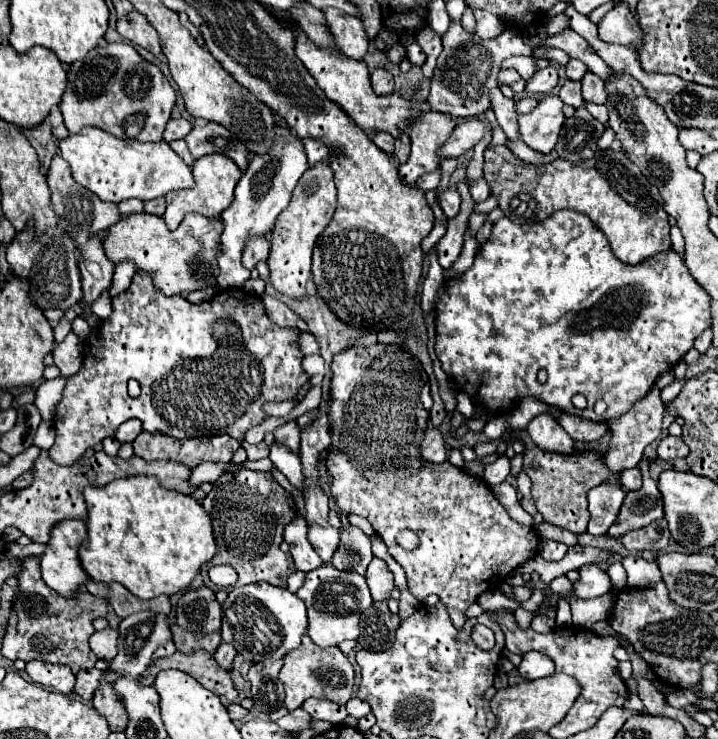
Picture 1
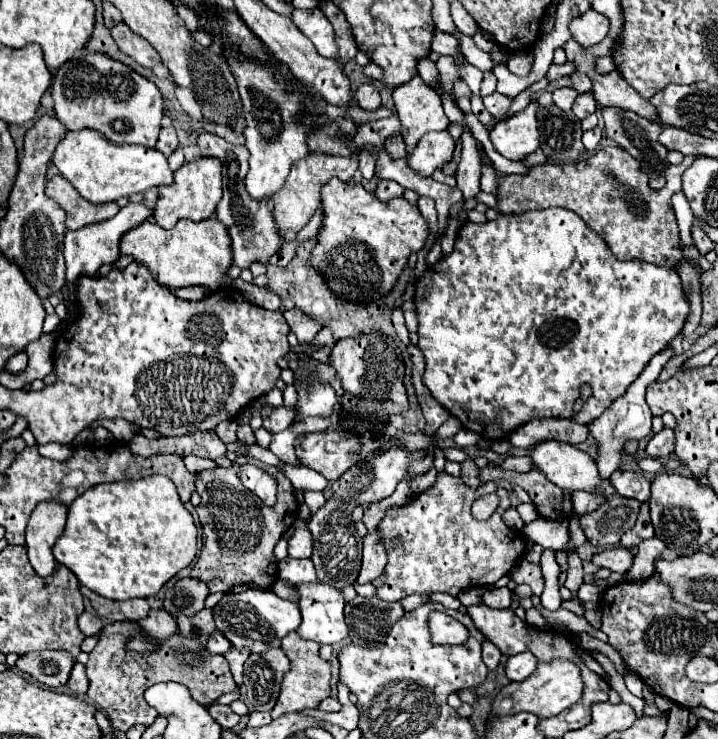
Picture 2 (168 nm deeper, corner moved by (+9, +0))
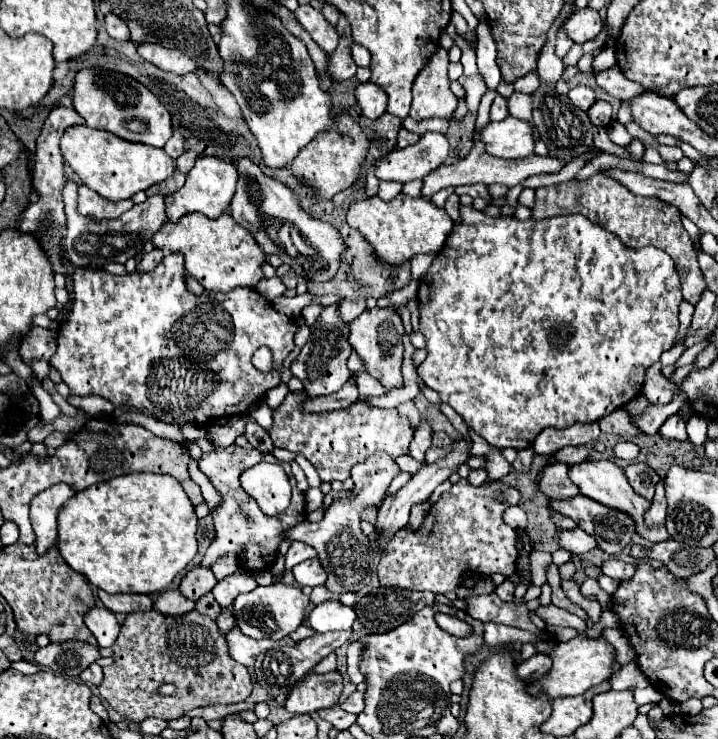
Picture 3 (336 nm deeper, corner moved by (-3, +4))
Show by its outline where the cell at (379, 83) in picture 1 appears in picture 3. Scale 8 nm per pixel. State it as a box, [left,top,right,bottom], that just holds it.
[356,82,388,120]

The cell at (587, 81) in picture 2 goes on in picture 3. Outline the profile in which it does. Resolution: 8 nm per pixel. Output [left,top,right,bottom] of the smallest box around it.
[594,66,644,100]

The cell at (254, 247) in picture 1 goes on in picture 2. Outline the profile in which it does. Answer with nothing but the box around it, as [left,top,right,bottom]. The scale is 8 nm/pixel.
[198,132,284,268]

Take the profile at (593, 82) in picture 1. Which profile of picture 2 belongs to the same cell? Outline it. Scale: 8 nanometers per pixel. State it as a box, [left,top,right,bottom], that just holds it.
[572,92,596,120]

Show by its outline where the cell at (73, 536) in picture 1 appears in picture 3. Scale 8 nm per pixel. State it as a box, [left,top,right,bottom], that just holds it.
[30,484,74,554]

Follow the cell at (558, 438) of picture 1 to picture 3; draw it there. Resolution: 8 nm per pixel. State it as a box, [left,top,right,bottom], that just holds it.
[568,460,670,544]

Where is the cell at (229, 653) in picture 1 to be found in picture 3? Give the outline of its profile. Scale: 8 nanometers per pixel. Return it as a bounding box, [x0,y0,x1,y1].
[216,608,236,636]

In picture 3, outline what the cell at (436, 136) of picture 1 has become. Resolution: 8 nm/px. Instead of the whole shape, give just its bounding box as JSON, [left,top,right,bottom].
[410,48,458,122]

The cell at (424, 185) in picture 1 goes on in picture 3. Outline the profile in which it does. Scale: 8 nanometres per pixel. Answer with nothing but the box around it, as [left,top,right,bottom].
[378,182,402,200]

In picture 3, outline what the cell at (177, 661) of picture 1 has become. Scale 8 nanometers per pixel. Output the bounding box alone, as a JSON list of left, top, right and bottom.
[98,610,252,722]

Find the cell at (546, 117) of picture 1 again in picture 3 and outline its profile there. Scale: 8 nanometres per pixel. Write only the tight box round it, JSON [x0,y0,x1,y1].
[482,116,534,158]

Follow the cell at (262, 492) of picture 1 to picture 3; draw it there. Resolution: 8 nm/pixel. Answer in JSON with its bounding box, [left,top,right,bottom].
[198,444,306,572]

